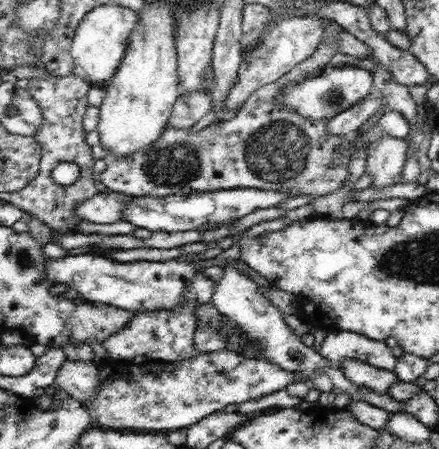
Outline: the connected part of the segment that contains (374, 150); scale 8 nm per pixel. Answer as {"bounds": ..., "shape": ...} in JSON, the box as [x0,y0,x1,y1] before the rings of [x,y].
{"bounds":[367,132,408,188],"shape":[[[386,132],[367,144],[367,169],[372,172],[376,188],[391,186],[392,179],[398,171],[403,170],[403,162],[408,140]]]}

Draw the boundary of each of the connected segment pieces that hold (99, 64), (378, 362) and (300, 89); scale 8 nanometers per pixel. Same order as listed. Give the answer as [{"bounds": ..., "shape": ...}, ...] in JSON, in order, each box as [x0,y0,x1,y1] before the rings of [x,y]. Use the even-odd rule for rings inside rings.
[{"bounds":[71,3,138,86],"shape":[[[116,3],[100,4],[100,6],[94,6],[76,26],[71,44],[74,68],[92,80],[94,86],[106,84],[116,72],[126,48],[125,42],[136,24],[136,18],[138,14],[130,8],[123,8]]]},{"bounds":[320,329,398,375],"shape":[[[344,329],[332,330],[321,344],[320,351],[324,357],[335,363],[339,363],[344,357],[357,358],[376,368],[384,369],[386,372],[390,372],[393,375],[398,362],[398,357],[392,355],[392,347],[388,347],[385,341],[374,340]]]},{"bounds":[286,65,372,117],"shape":[[[344,65],[342,68],[316,69],[311,76],[304,80],[304,84],[296,86],[294,90],[286,90],[286,103],[298,107],[304,115],[310,117],[330,117],[346,110],[358,99],[364,98],[372,90],[372,75],[368,70],[362,70],[358,66]]]}]

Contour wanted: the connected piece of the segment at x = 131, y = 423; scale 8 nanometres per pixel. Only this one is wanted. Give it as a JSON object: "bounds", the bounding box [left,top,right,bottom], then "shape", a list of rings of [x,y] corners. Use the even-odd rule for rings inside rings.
{"bounds":[81,348,302,430],"shape":[[[234,348],[202,353],[188,362],[164,362],[148,359],[139,364],[132,359],[112,359],[110,356],[101,362],[94,362],[97,368],[97,383],[93,393],[81,403],[88,409],[91,422],[95,426],[112,430],[186,430],[207,414],[223,409],[230,403],[241,403],[251,398],[286,388],[290,379],[302,377],[295,372],[278,368],[265,357],[262,360],[246,358]]]}

